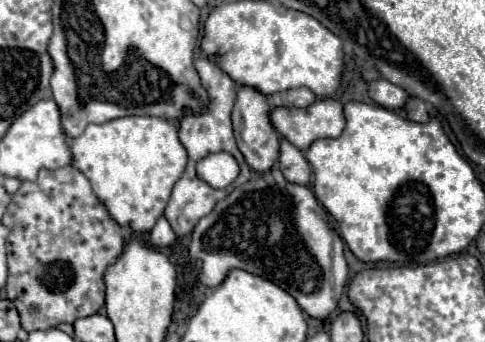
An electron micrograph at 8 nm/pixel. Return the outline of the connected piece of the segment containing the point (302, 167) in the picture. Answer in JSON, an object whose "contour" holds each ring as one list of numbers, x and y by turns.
{"contour":[[284,137,280,139,278,167,290,183,306,185,310,181,310,165,308,165,304,153,300,149,292,147,292,143,288,143,288,139,284,139]]}

